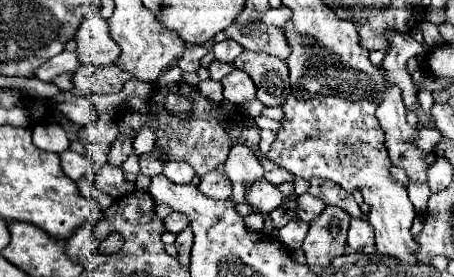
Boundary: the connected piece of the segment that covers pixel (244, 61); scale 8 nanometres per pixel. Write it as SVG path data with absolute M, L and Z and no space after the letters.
M243 51L233 65L243 69L257 85L257 99L267 107L279 107L285 103L291 85L289 71L281 59L253 51Z

